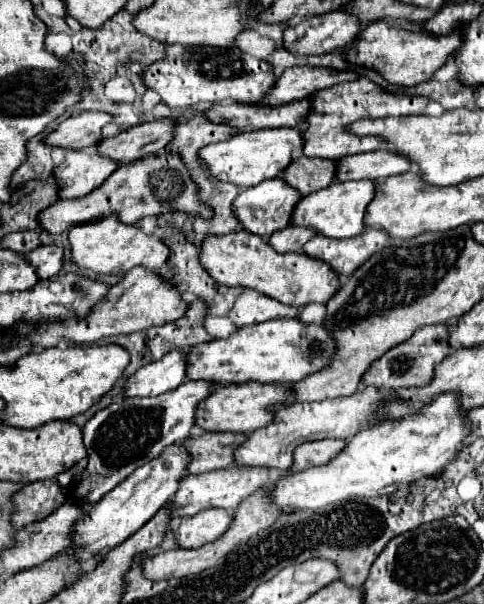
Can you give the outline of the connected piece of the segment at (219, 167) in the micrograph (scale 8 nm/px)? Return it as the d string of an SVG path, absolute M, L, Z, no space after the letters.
M299 128L243 130L225 142L205 146L199 152L199 158L215 178L231 182L239 188L251 188L253 184L261 184L261 180L277 178L293 162L293 152L301 152L303 146L305 140Z

